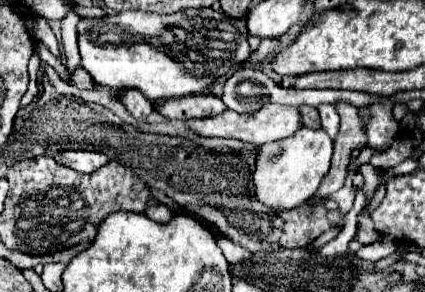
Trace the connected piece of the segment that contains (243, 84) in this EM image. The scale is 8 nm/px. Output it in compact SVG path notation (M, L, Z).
M237 68L233 70L233 74L227 78L225 86L223 86L223 96L221 100L225 102L225 106L233 112L257 112L267 104L287 104L287 106L301 106L301 104L309 104L309 106L319 106L319 104L337 104L341 100L353 104L353 106L369 106L369 102L375 102L369 94L363 92L345 92L345 90L285 90L279 84L275 84L267 74L259 72L257 68Z

